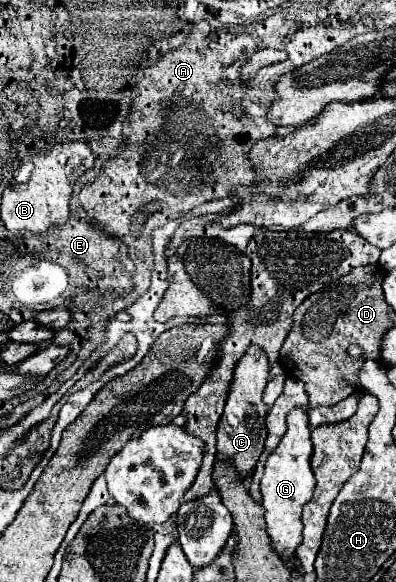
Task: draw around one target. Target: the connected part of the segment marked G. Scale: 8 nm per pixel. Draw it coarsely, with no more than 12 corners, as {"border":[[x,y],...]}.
{"border":[[306,411],[260,481],[270,547],[284,565],[302,543],[302,507],[312,499]]}

